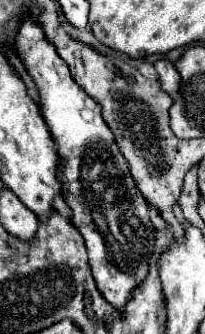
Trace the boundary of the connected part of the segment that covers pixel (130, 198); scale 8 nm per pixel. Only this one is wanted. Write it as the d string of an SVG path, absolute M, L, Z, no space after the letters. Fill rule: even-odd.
M21 22L17 50L21 50L21 62L37 84L43 118L57 144L61 158L57 178L63 186L63 198L73 212L71 222L85 238L95 284L101 296L123 312L125 304L133 298L133 290L147 278L149 258L155 250L149 206L129 172L127 160L115 144L113 132L101 118L101 108L73 82L69 68L53 54L53 46L41 38L41 30L37 30L33 22ZM125 226L131 228L131 234L125 234Z

